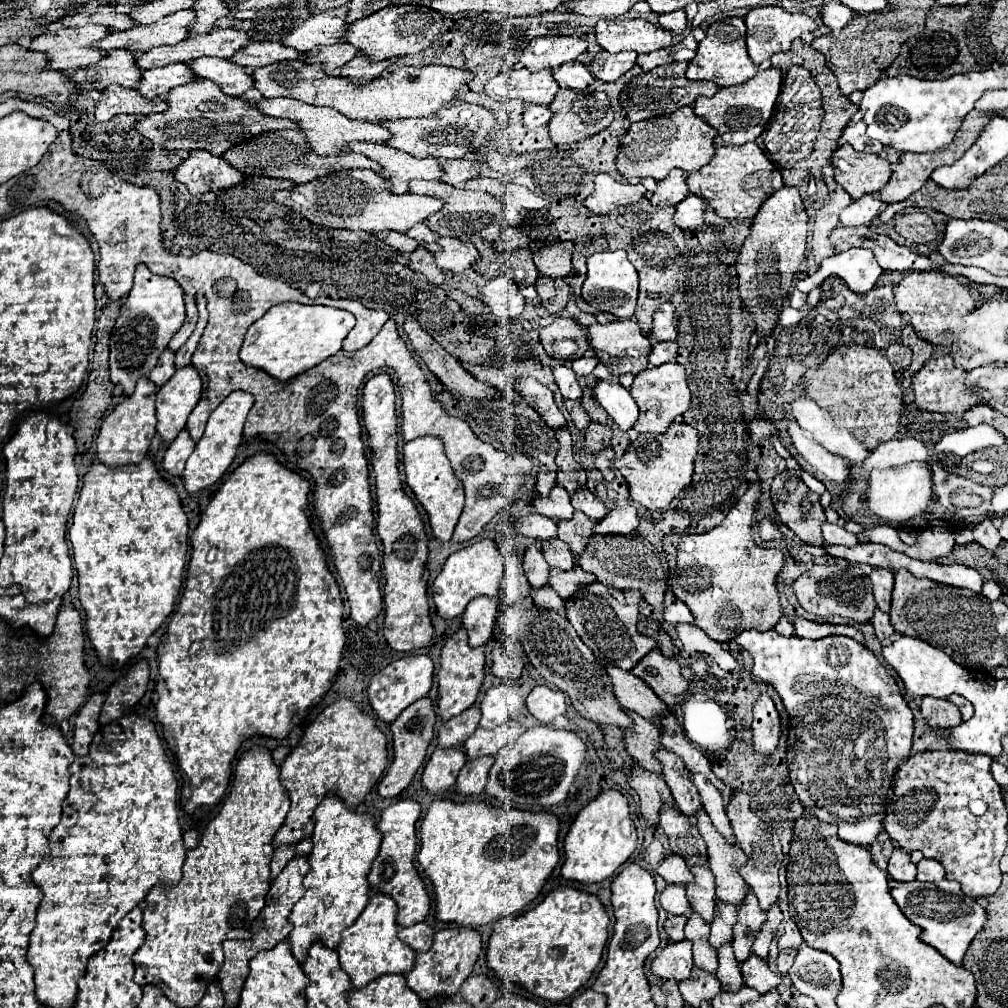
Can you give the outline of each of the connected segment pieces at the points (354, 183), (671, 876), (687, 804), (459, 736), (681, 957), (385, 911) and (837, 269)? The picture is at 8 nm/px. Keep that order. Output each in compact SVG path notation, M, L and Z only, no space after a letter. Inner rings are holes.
M344 170L324 176L320 180L312 180L308 184L300 184L296 186L296 190L274 192L274 200L290 206L292 210L300 212L314 224L322 224L328 228L366 230L366 232L380 232L380 230L406 232L414 224L424 222L428 216L432 216L436 210L444 206L440 198L416 196L416 194L396 196L386 188L388 180L374 170Z
M672 854L668 858L662 860L662 864L658 866L658 874L668 882L668 884L680 884L680 886L686 886L686 884L692 884L694 882L694 874L690 872L690 868L686 866L684 858Z
M658 750L656 758L660 760L660 764L664 768L664 778L676 800L678 810L682 814L686 814L688 820L692 820L696 826L696 814L700 812L702 802L700 802L700 794L698 794L694 782L690 780L690 776L684 768L684 762L680 762L680 758L676 758L676 754L672 754L670 750Z
M474 704L462 714L450 718L438 730L438 746L462 746L462 742L476 730L480 722L480 706Z
M670 942L652 962L652 974L662 980L686 980L694 968L692 942Z
M370 894L370 900L358 920L342 930L342 942L338 944L340 966L350 976L352 986L366 986L370 980L382 974L404 974L414 966L414 952L404 946L396 936L396 902L386 894Z
M852 248L852 250L846 250L846 252L826 258L818 266L818 270L814 274L810 274L808 278L800 280L796 284L796 288L808 294L812 288L822 284L824 278L838 276L846 282L846 286L852 292L862 294L862 292L868 292L876 284L876 280L880 278L882 272L884 270L878 266L876 258L872 258L872 250Z

